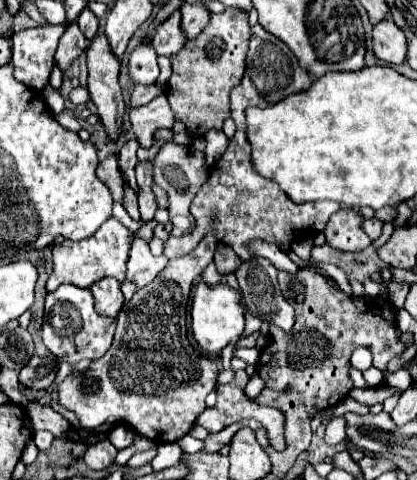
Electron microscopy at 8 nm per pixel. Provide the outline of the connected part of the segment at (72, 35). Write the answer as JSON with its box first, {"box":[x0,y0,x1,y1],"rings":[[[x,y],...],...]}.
{"box":[55,21,87,71],"rings":[[[73,21],[67,31],[61,35],[59,39],[59,49],[55,53],[55,61],[61,67],[61,71],[67,71],[67,67],[71,65],[73,59],[77,59],[83,51],[87,49],[87,39],[83,37],[83,33],[79,31],[77,23]]]}

